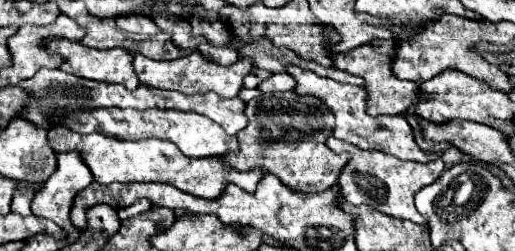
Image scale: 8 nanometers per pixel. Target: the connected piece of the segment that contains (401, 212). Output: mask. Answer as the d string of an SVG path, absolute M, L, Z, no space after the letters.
M329 137L327 147L333 153L351 153L351 161L343 167L343 173L339 175L337 187L341 191L343 201L349 201L353 205L371 205L375 211L387 213L389 217L409 219L413 223L425 225L425 217L419 215L419 211L413 205L413 195L423 189L425 185L431 185L445 169L441 159L429 161L429 163L415 163L415 161L401 161L381 151L363 151L347 141Z

